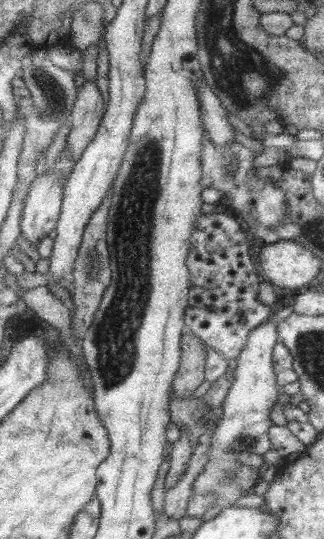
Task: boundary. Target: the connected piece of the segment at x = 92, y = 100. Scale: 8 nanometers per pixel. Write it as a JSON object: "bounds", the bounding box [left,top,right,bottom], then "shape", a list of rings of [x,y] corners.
{"bounds":[67,80,107,163],"shape":[[[87,80],[80,88],[73,112],[73,128],[67,139],[67,148],[74,151],[78,163],[80,157],[97,137],[107,110],[105,97],[103,91],[99,89],[97,80]]]}

